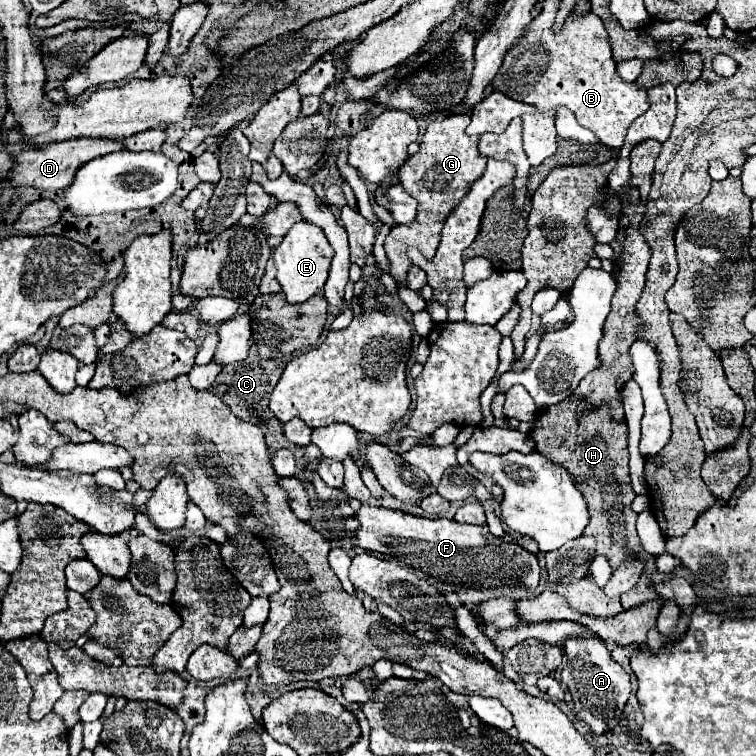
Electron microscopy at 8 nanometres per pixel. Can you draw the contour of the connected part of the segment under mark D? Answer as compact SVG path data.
M81 138L81 140L65 140L65 142L53 142L47 144L45 148L29 148L25 152L21 152L15 158L13 170L9 172L7 182L13 184L15 188L19 186L35 186L39 190L47 190L47 192L55 192L55 190L63 190L67 186L71 186L75 172L89 160L117 152L117 150L125 150L125 144L121 140L97 140L97 138Z

